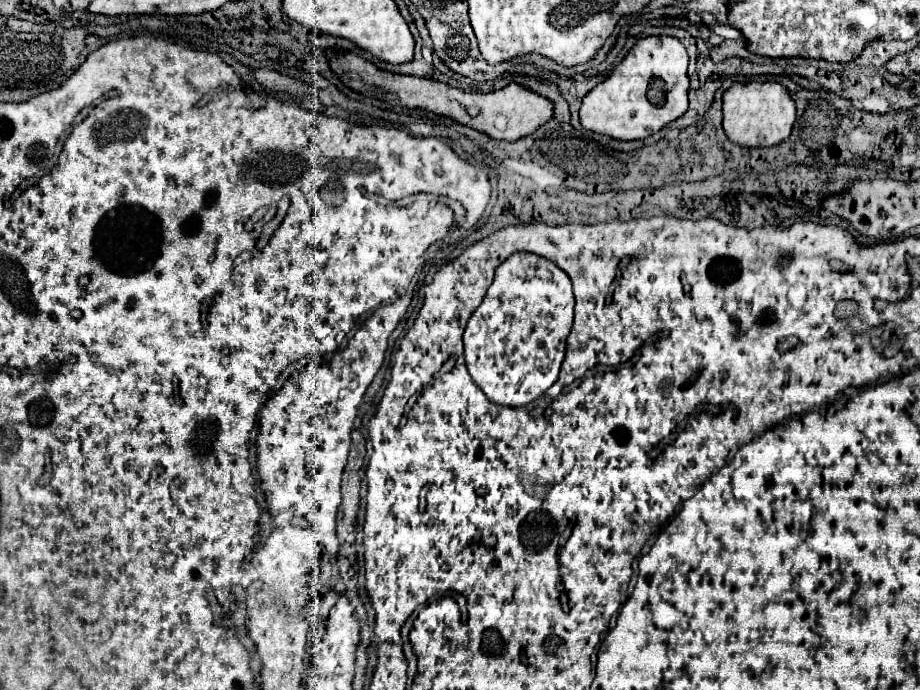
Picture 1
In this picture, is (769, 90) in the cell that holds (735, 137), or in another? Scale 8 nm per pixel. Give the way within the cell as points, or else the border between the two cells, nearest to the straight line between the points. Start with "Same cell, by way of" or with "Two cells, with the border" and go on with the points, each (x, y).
Same cell, by way of (747, 111)

